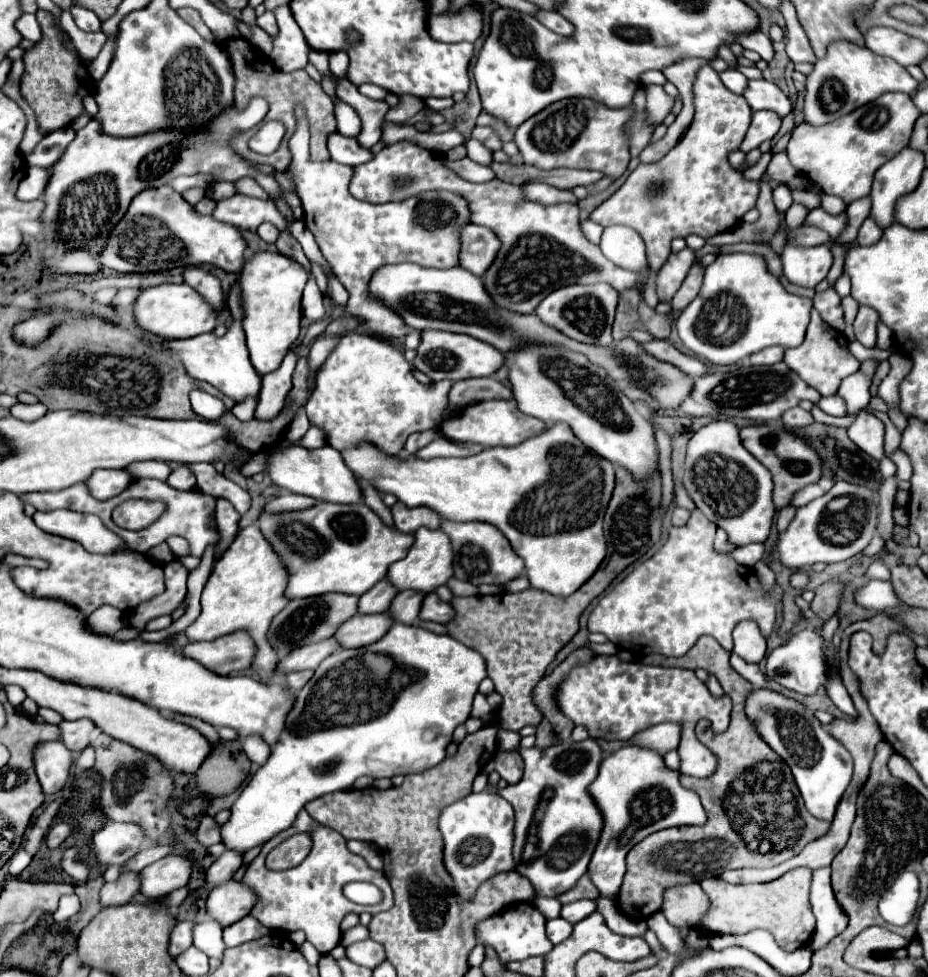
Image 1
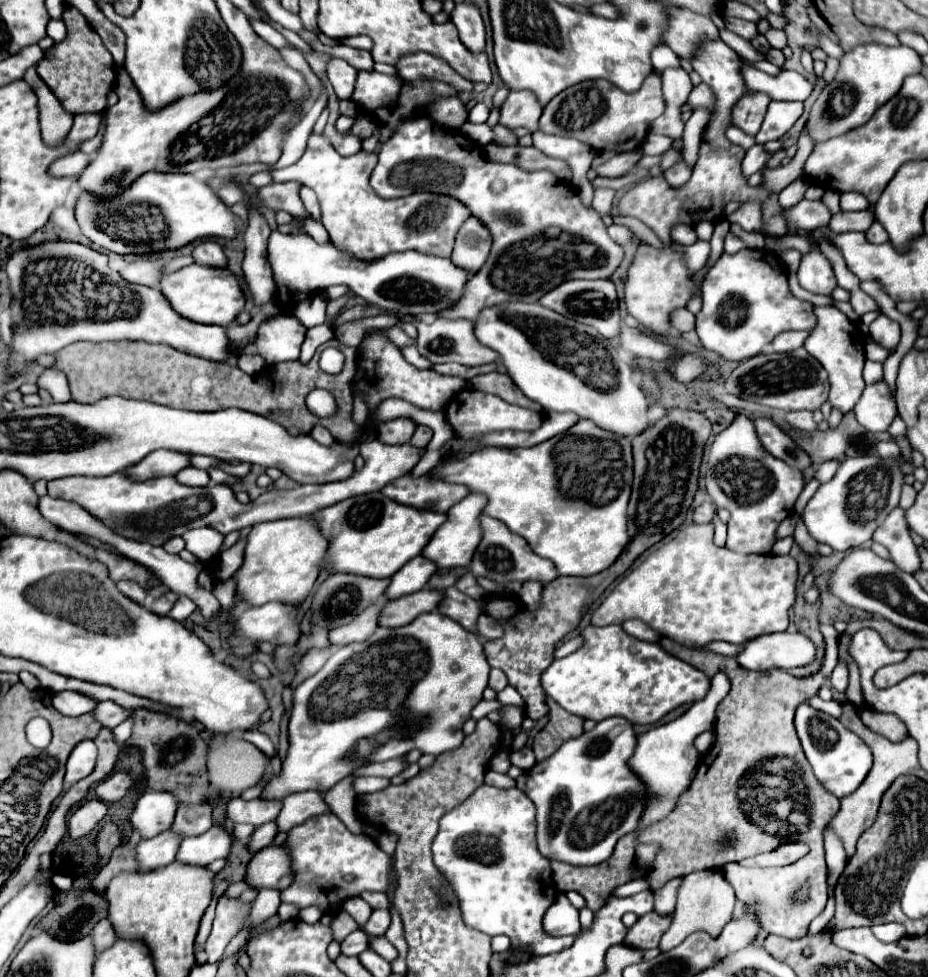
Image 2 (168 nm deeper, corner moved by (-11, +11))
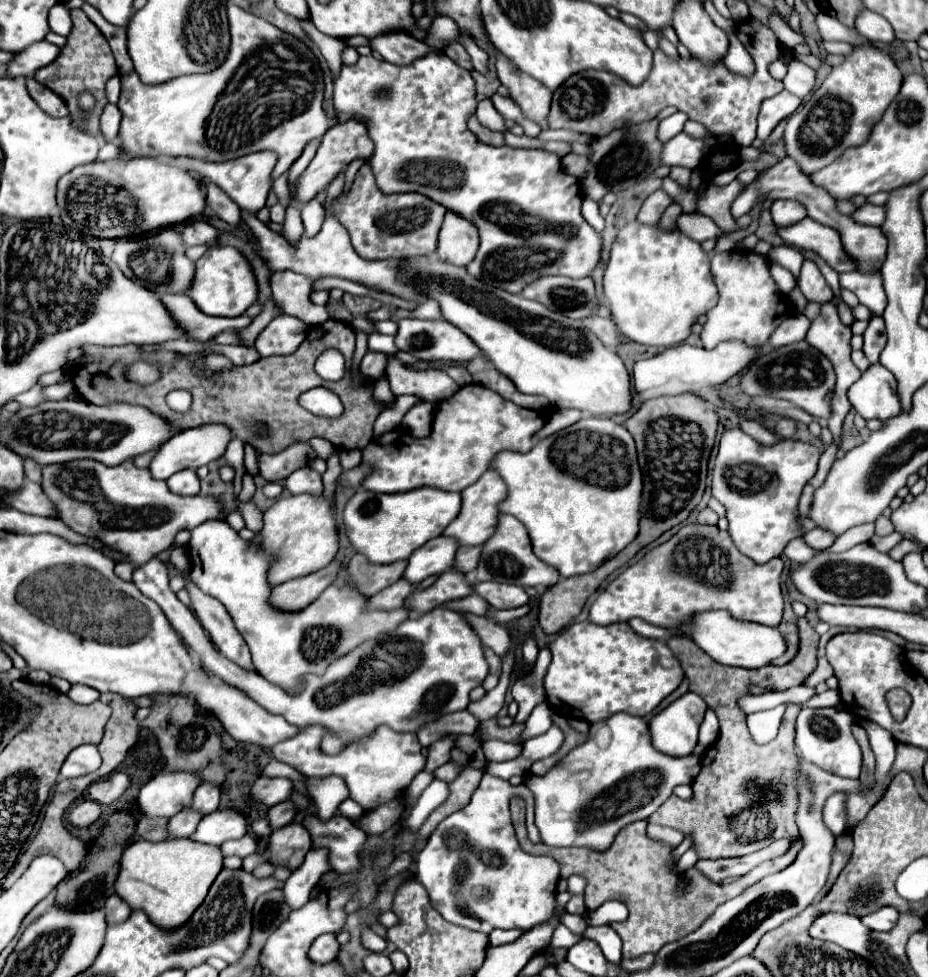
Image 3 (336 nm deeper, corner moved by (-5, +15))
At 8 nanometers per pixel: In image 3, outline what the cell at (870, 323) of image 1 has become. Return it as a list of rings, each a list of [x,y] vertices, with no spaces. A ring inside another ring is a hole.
[[[875,316],[871,318],[869,322],[869,328],[865,330],[863,334],[863,354],[867,356],[867,360],[871,364],[877,364],[879,362],[879,354],[883,352],[885,344],[887,344],[887,336],[885,336],[885,322],[881,320],[881,316]]]

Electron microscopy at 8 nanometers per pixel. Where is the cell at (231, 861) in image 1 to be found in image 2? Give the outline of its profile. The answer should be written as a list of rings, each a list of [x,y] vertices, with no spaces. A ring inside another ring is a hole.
[[[275,822],[259,826],[259,828],[251,834],[251,838],[249,838],[249,842],[247,842],[247,850],[249,850],[251,854],[255,854],[255,852],[267,848],[267,846],[273,842],[275,834],[277,834],[277,824],[275,824]]]

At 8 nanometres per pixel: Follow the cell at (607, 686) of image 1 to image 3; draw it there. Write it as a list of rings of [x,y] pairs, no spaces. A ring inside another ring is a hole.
[[[589,620],[565,628],[551,644],[551,664],[545,676],[547,702],[565,718],[601,722],[613,714],[651,714],[683,680],[679,660],[665,640],[639,636],[627,622],[599,626]]]

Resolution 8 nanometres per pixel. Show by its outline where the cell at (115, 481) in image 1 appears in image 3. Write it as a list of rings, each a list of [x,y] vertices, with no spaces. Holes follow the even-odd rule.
[[[205,424],[205,426],[199,426],[199,428],[185,430],[185,432],[177,434],[177,436],[173,436],[171,440],[167,440],[159,448],[159,452],[153,458],[149,470],[153,472],[153,478],[157,478],[157,480],[167,480],[175,472],[187,470],[187,468],[197,470],[199,466],[205,466],[205,464],[209,464],[213,460],[219,460],[225,454],[227,444],[229,444],[231,438],[233,438],[233,434],[225,424]]]

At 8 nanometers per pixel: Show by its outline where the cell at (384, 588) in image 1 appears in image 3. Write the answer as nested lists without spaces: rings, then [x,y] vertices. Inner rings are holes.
[[[439,536],[429,540],[423,548],[413,552],[403,578],[411,580],[413,584],[419,584],[427,576],[439,576],[451,570],[455,564],[457,548],[459,542],[451,536]]]

